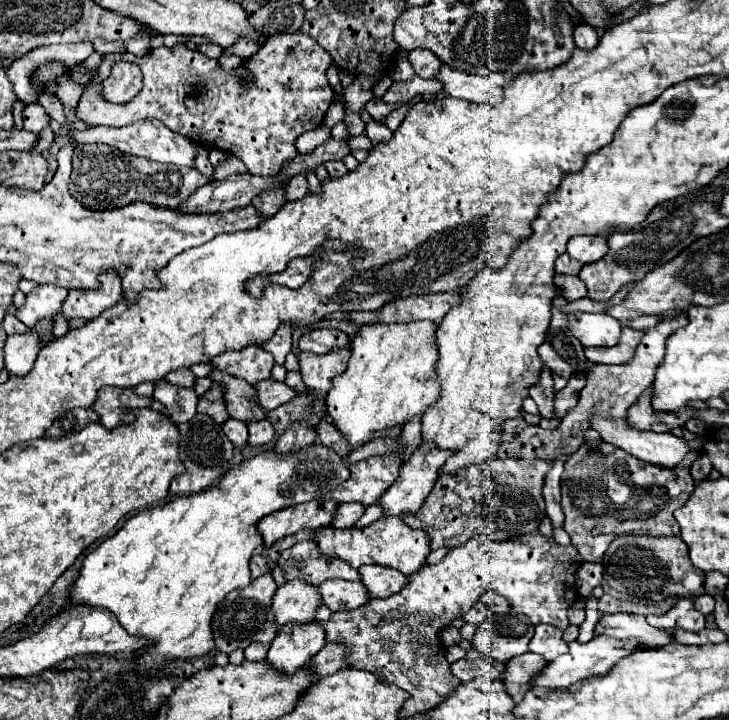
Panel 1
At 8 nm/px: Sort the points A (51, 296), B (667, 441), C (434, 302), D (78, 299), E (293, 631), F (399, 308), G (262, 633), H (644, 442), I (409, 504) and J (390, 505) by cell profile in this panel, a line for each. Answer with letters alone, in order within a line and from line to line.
A
B H
C F
D
E
G
I J

